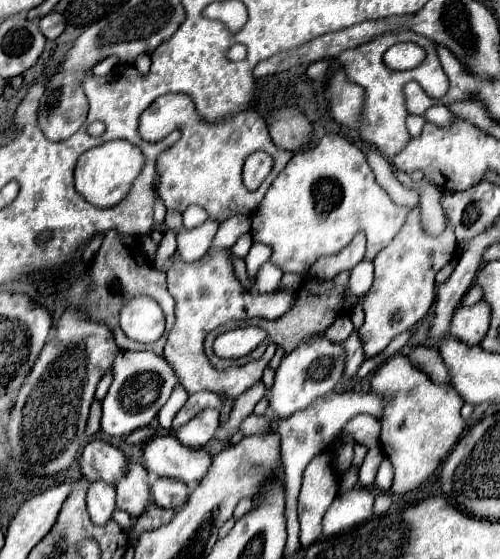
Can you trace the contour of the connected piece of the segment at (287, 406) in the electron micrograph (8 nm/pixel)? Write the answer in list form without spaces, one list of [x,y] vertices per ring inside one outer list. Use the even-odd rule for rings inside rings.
[[[313,337],[287,353],[277,367],[273,387],[267,391],[269,409],[273,411],[273,415],[279,419],[287,419],[297,411],[307,409],[307,405],[311,405],[315,397],[325,397],[327,393],[331,393],[343,377],[343,361],[343,347],[331,343],[325,337]]]

